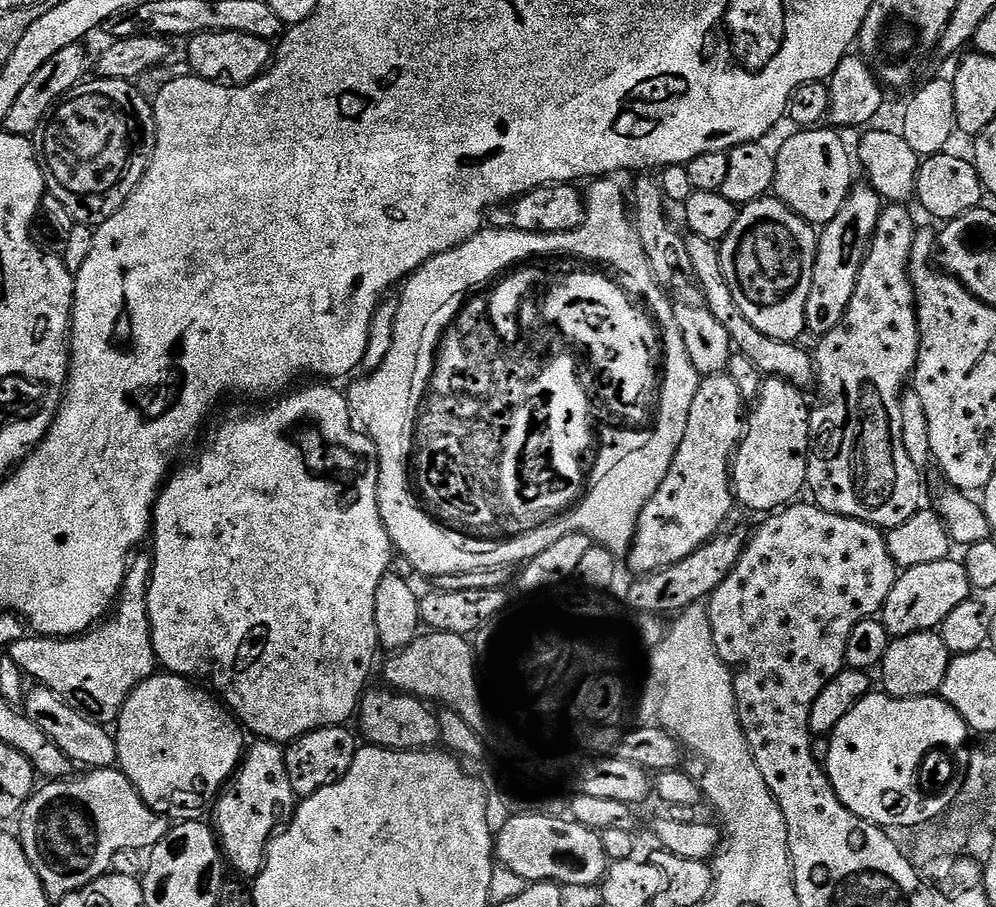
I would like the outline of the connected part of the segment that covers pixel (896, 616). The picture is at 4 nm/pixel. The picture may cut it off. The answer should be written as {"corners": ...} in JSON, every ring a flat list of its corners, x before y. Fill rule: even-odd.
{"corners":[[949,558,938,562,926,562,926,566,905,568,896,577,896,584,890,590,882,609,882,623,889,637,909,636,915,632,931,632,939,629,940,623,954,610,954,606,962,606,973,595,974,589,966,574,963,563,959,559]]}

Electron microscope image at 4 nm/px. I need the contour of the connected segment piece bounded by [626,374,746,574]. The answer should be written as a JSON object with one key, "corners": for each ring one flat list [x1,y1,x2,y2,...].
{"corners":[[727,374,703,377,690,405,690,419,682,446,674,454,674,462,662,478,658,490,646,502,638,518,636,537,626,553,633,573,657,572,674,562,682,562,694,550,708,543,725,527,724,519,732,512,734,493,730,465,744,438,746,397,738,390,738,382]]}

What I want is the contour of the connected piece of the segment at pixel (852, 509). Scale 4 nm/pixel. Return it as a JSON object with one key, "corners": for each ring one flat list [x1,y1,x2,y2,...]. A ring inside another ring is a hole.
{"corners":[[889,203,887,207,883,209,878,218,878,226,876,232,872,235,872,244,868,248,866,258,862,262,862,270,858,274,858,286,854,286,854,298,850,298,850,306,846,310,846,314,842,318,842,322,838,322,838,326,834,326,834,330,830,330,826,335,820,337,820,345,814,353,814,376,818,381,820,380,820,405,813,407,810,412,810,419,812,421,812,439,810,441,810,447,808,450,808,483,807,487,812,488,811,499,814,501,816,507,826,510,827,512,833,512,839,516,849,516,855,520,861,520,867,524,872,524,878,529,887,530,894,526,902,526,902,522,906,522,906,518,910,518,915,512,921,511,922,504,920,504,920,476,922,476,921,469,914,466,914,462,910,462,910,454,906,454,906,446,902,443,902,406,900,405,900,397,905,391,906,385,909,383,910,377,916,370,916,363,918,362,918,350,920,349,920,331,918,330,918,318,916,317,916,291,912,289,912,278,908,272,908,263,910,262,910,250,914,246,914,238,918,231,918,224,912,221,912,216,907,212,907,207,904,204]]}

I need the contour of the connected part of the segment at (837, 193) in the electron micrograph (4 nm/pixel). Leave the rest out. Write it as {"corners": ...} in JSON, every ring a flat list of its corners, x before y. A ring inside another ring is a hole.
{"corners":[[817,126,793,133,776,152,775,199,787,204,790,211,801,216,810,225,829,224,834,214,842,210,849,192,854,187,853,157,852,160,848,157,848,148,840,137,843,135,831,127]]}

